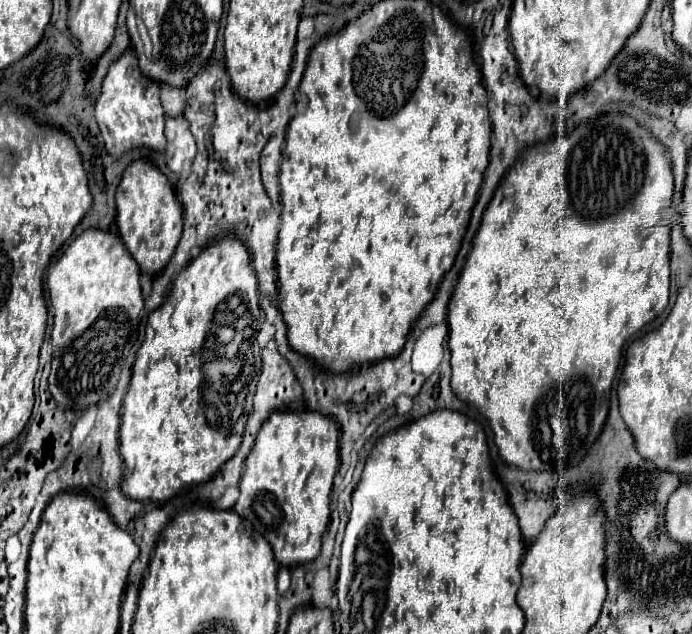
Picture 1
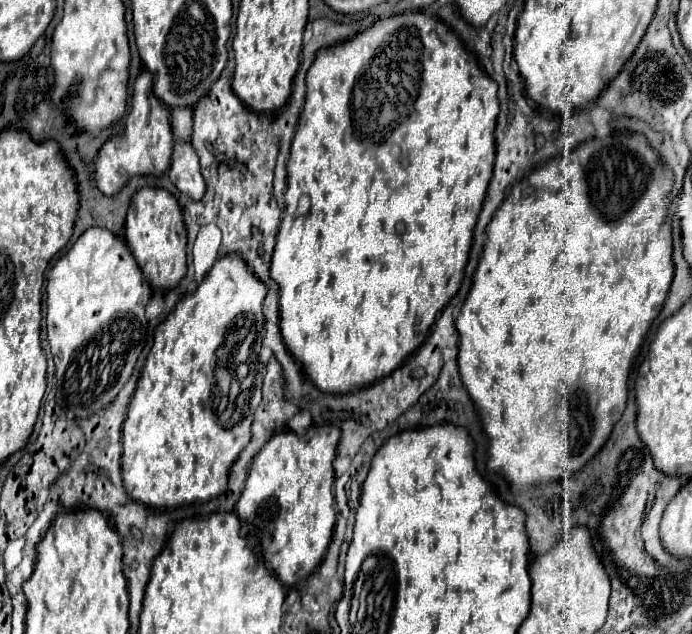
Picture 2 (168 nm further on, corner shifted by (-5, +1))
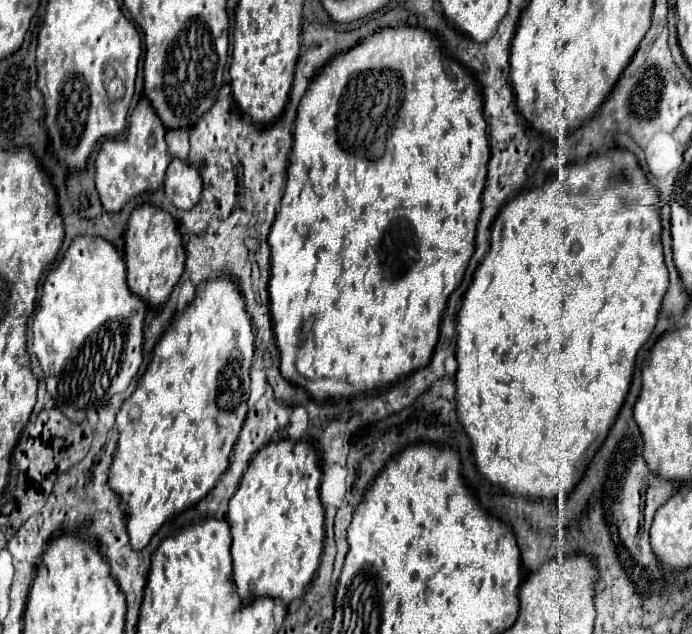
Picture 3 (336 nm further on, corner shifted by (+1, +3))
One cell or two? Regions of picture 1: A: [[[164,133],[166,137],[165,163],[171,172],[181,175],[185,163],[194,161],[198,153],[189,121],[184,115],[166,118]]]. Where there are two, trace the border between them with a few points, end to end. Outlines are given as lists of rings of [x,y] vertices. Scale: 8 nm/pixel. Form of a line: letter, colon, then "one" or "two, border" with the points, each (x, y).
A: one

